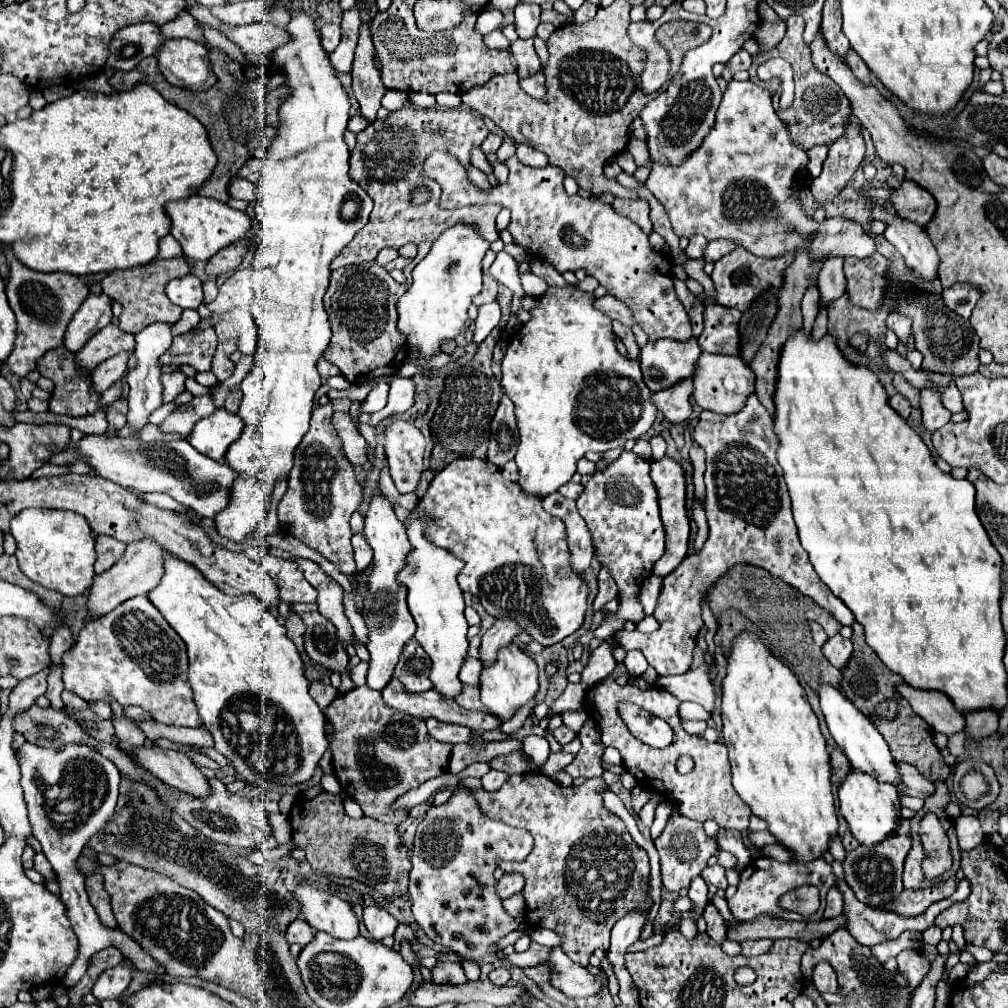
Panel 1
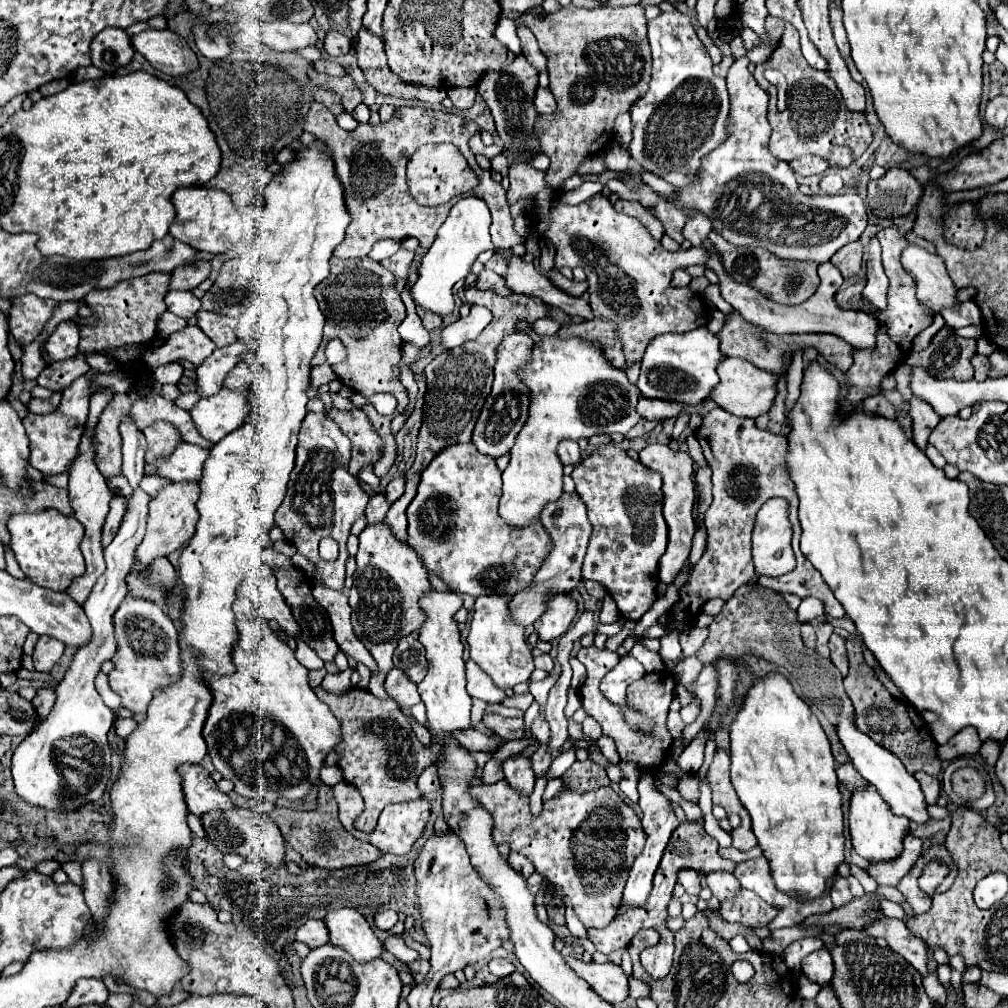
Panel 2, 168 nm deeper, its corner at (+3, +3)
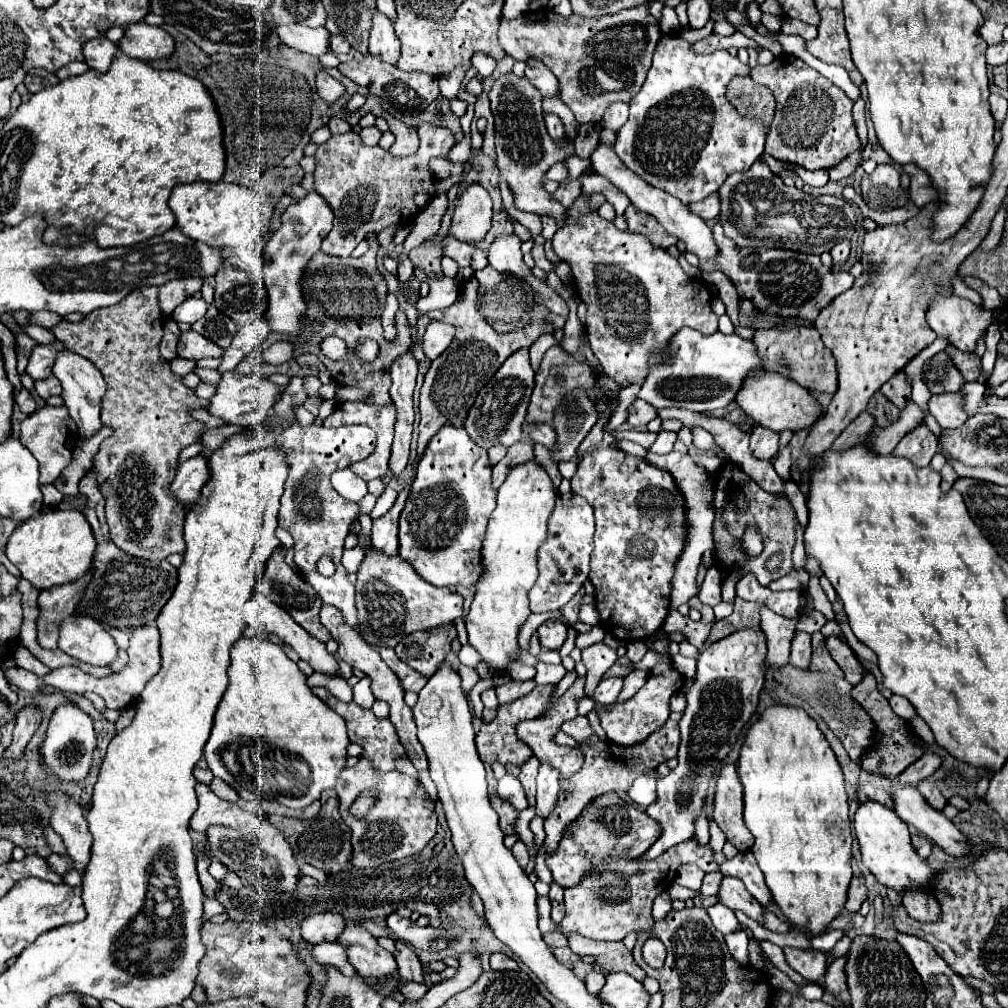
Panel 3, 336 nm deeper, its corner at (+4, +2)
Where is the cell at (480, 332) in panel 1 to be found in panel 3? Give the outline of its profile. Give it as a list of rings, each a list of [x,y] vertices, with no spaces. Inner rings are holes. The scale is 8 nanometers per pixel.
[[[432,321],[424,333],[424,353],[430,359],[436,359],[440,353],[446,351],[446,347],[450,347],[454,339],[454,327],[442,321]]]

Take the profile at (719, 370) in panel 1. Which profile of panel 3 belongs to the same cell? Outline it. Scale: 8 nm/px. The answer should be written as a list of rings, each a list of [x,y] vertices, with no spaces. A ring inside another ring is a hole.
[[[756,369],[744,379],[744,385],[740,387],[734,401],[748,417],[752,417],[756,423],[770,427],[774,431],[782,431],[782,429],[798,431],[802,427],[810,427],[822,415],[820,403],[808,393],[808,389],[800,387],[792,379],[786,379],[778,373],[764,371],[764,369],[762,371]]]

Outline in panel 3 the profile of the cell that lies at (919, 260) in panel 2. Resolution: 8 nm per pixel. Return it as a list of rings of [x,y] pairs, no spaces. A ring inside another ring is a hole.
[[[938,291],[928,305],[926,317],[936,335],[948,337],[948,341],[960,351],[974,351],[976,341],[992,321],[990,311],[984,307],[976,307],[972,301],[954,293],[942,295],[942,291]]]

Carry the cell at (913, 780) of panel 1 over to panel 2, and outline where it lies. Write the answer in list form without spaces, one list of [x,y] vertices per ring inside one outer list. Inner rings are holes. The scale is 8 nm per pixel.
[[[915,772],[915,780],[921,784],[921,790],[925,794],[927,804],[929,806],[937,804],[937,798],[939,798],[939,792],[941,792],[939,780],[935,776],[929,776],[929,774],[923,774],[923,772]]]

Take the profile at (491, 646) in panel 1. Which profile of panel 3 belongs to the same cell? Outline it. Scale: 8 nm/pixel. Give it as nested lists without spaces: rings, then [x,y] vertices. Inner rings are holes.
[[[576,493],[558,495],[554,513],[550,515],[548,523],[548,537],[538,549],[540,575],[528,593],[532,613],[558,611],[582,589],[590,573],[592,535],[594,535],[594,511],[590,503]]]

